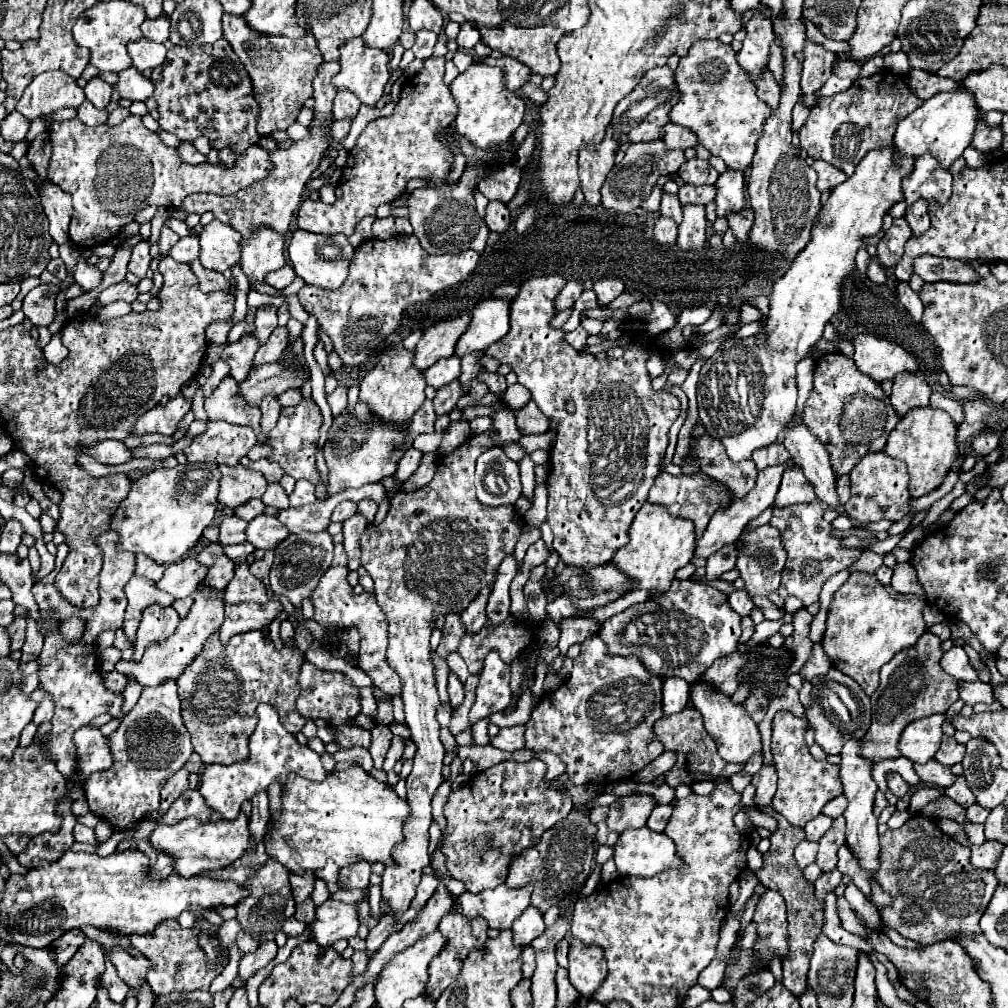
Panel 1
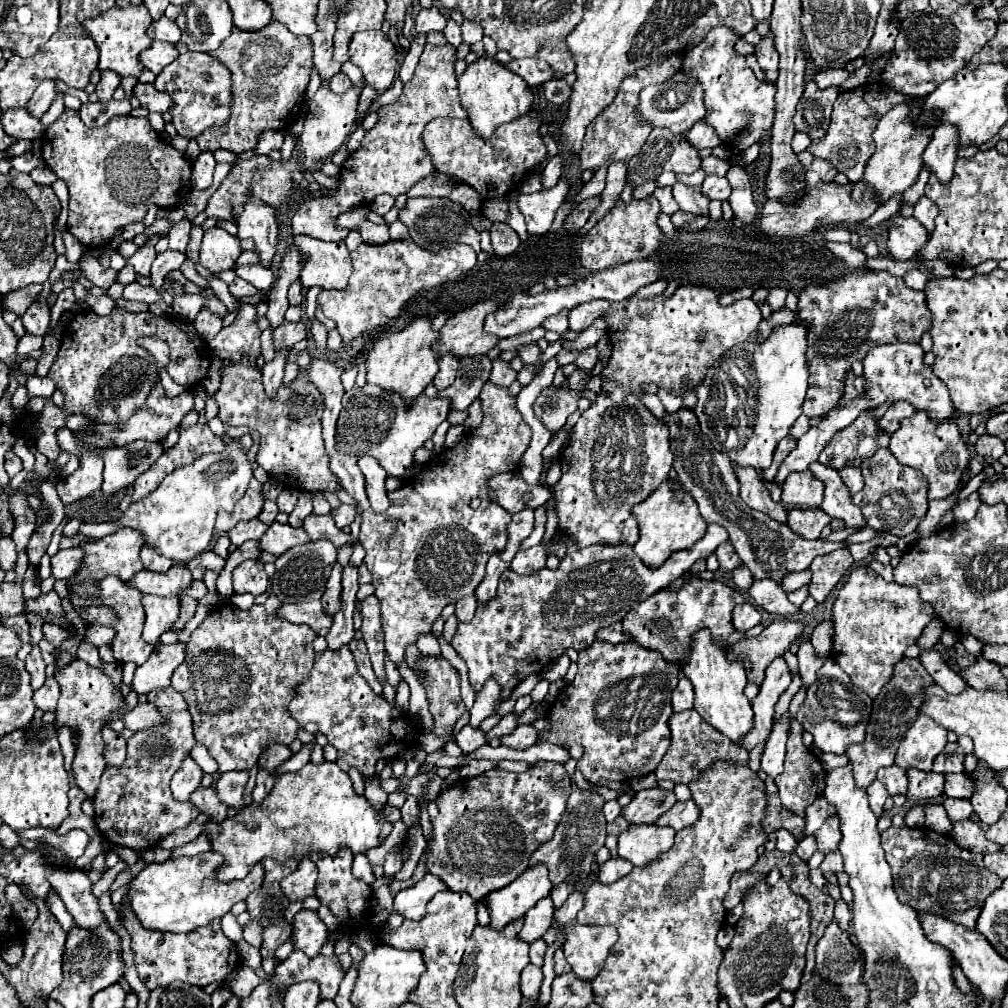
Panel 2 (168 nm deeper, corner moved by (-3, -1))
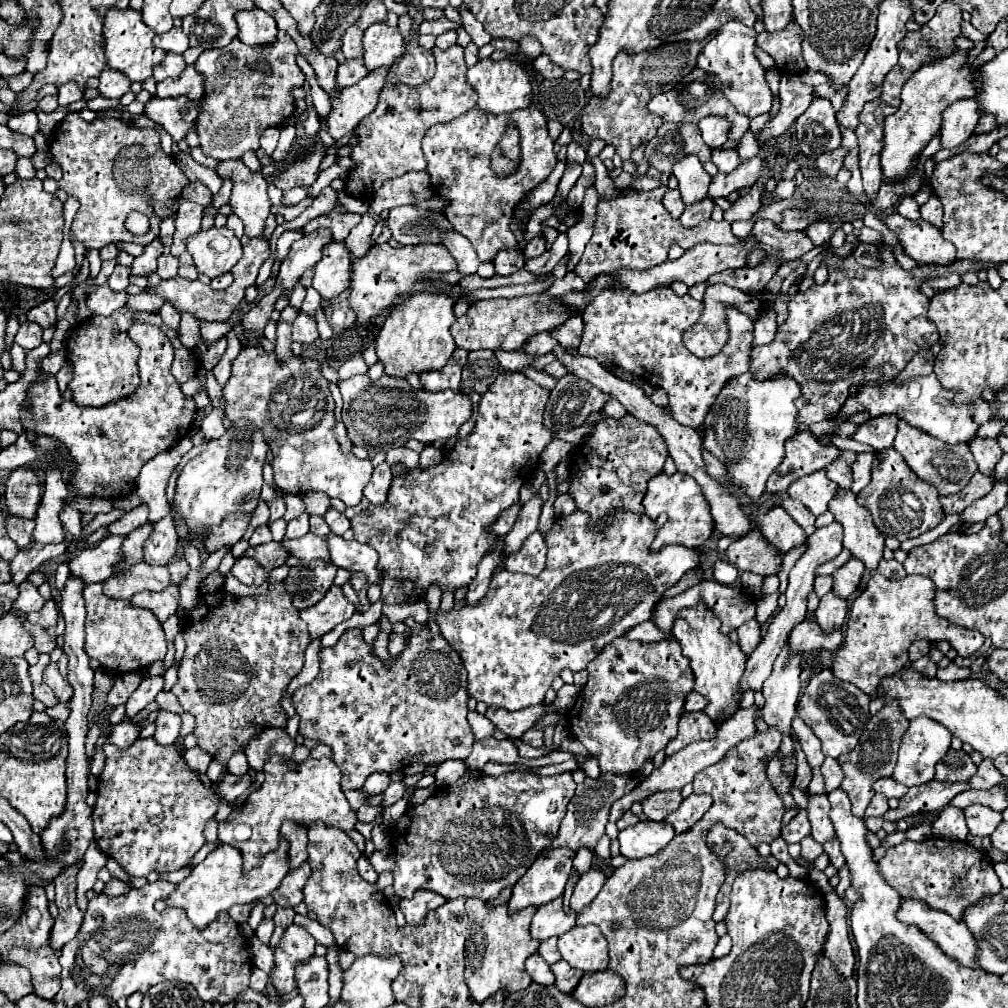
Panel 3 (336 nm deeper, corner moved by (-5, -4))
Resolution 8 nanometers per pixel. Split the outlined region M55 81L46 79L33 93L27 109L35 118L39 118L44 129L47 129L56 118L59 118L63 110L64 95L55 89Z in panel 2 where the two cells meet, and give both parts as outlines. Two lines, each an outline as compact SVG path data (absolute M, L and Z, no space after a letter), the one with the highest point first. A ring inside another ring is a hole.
M46 79L46 81L39 84L39 87L33 93L26 110L33 114L35 118L42 118L50 108L51 102L53 102L58 93L55 86L55 81Z
M57 93L57 96L55 96L53 102L50 104L50 108L45 112L45 115L40 118L44 129L47 129L56 118L59 118L63 110L65 110L64 95Z

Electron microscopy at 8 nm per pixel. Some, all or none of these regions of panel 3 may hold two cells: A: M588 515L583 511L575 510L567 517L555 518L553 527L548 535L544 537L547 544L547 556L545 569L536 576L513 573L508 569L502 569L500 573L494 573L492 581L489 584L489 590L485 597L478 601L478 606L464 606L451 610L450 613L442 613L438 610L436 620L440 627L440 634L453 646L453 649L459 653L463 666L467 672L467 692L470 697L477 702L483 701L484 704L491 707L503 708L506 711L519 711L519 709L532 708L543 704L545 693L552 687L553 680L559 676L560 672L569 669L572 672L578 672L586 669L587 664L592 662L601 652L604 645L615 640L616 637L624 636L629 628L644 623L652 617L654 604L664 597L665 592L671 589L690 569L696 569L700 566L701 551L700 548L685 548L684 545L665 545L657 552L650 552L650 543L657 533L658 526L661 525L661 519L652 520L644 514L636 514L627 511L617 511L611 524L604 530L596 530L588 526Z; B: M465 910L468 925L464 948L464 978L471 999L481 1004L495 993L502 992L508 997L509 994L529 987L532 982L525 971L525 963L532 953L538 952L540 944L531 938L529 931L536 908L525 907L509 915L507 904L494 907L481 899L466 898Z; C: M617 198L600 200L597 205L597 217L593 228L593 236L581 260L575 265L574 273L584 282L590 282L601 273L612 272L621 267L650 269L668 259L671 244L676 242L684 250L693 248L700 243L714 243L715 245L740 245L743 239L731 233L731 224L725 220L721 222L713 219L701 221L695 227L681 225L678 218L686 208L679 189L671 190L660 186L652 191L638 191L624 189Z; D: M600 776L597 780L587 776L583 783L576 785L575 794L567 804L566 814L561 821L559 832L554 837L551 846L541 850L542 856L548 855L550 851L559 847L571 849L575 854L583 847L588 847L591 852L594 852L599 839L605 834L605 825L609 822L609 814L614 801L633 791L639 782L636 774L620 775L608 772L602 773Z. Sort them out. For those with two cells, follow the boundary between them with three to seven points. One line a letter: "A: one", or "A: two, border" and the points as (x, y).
A: one
B: one
C: two, border (668, 188), (664, 192), (661, 202), (665, 210), (677, 219)
D: one

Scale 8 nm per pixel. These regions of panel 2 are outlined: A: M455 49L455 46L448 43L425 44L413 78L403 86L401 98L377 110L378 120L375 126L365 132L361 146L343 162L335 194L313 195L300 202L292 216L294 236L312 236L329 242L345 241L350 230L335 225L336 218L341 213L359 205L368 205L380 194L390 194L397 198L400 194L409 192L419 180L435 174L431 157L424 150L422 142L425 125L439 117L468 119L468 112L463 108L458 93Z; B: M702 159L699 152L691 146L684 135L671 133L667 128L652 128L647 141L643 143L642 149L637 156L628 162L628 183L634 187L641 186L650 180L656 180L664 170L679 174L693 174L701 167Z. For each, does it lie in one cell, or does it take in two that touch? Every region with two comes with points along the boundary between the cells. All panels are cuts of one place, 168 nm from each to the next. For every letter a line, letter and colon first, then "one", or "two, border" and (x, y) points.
A: one
B: one

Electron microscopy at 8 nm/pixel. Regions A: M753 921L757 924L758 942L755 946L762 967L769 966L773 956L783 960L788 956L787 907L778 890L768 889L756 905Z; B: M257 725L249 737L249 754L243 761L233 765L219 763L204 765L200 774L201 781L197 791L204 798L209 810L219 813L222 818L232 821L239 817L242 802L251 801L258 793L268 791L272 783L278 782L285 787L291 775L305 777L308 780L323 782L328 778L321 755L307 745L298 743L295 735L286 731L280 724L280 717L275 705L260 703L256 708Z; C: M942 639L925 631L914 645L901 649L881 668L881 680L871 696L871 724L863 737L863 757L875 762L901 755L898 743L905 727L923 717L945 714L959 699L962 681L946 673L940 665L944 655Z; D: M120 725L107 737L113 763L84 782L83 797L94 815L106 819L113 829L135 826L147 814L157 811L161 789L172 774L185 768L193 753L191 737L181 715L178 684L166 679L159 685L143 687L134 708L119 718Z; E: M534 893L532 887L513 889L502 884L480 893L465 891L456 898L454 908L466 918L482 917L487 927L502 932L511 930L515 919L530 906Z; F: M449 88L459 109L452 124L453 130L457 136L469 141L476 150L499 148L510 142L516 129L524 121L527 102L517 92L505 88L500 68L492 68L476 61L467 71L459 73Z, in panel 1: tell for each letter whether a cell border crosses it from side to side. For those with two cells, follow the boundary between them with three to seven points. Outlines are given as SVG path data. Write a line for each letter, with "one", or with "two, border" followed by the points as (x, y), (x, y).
A: one
B: one
C: one
D: one
E: one
F: one

